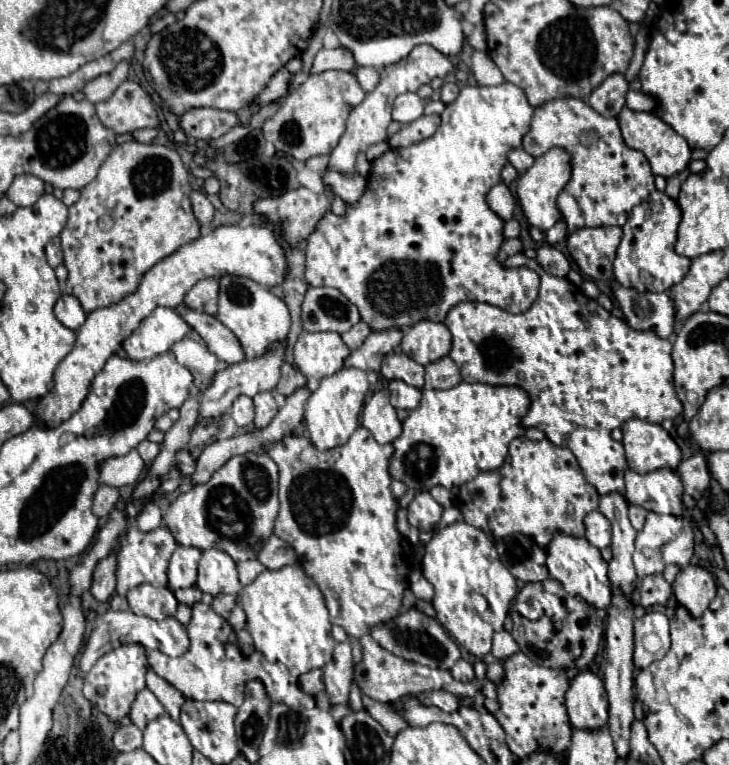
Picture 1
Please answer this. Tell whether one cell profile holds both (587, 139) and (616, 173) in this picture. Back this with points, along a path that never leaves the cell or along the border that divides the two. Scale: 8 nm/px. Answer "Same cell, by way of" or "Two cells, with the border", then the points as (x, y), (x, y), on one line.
Same cell, by way of (592, 156), (596, 168)

